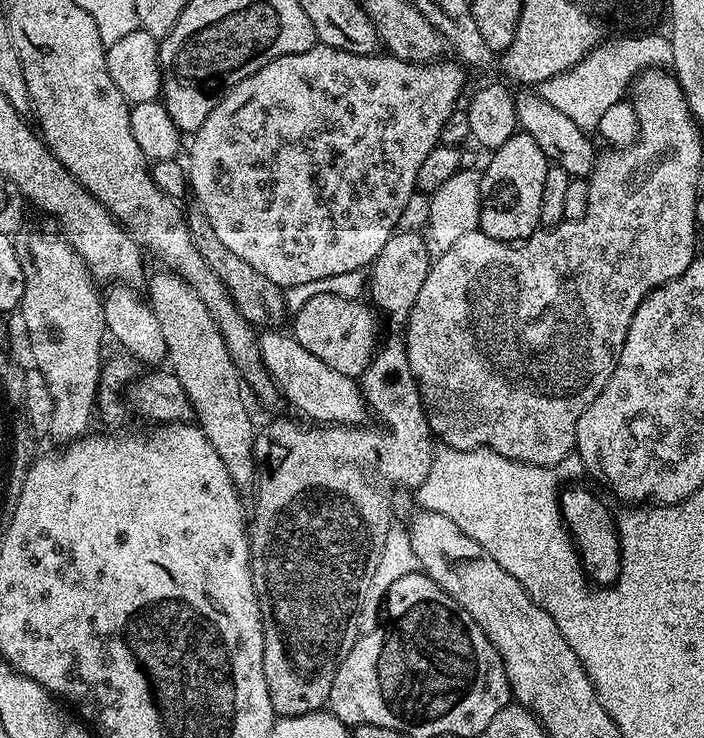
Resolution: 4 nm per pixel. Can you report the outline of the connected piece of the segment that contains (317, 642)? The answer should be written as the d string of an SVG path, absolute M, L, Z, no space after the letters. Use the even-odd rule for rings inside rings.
M385 339L377 347L370 366L359 377L358 383L364 394L364 402L373 413L380 415L380 420L392 432L379 432L369 426L349 426L333 424L331 426L313 426L308 422L296 420L276 420L273 424L262 427L256 433L256 513L250 516L250 551L252 553L252 581L260 607L260 620L264 623L264 673L266 674L266 690L270 690L270 702L274 706L277 717L301 716L307 712L321 711L328 703L330 686L334 686L334 674L338 674L338 666L350 654L356 644L358 630L358 614L362 610L362 602L370 595L370 578L374 578L374 569L382 558L382 546L386 542L386 534L394 527L392 520L392 488L409 488L415 490L422 482L426 482L426 474L430 474L434 455L434 437L428 419L424 413L424 404L420 400L420 391L416 379L410 370L410 362L406 358L403 339Z

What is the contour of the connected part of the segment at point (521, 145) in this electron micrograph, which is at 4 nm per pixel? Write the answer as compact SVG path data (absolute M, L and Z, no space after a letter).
M517 130L501 148L495 149L489 156L492 157L489 158L488 165L482 168L479 231L495 240L523 242L541 227L542 186L546 183L550 161L542 152L541 146L523 130Z

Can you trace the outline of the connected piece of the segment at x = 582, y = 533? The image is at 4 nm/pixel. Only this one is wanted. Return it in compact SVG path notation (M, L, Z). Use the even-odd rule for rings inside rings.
M573 483L573 488L565 487L558 499L560 515L564 517L564 527L568 529L572 543L580 554L580 564L584 575L596 586L611 586L620 576L620 534L617 521L608 513L608 508L582 485Z

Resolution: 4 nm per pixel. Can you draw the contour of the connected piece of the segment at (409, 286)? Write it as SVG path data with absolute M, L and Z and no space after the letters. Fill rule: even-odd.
M397 231L390 238L390 242L382 246L382 254L378 254L378 258L371 264L370 271L367 273L366 289L367 295L372 295L371 303L381 313L388 312L389 318L400 325L407 321L412 303L418 298L418 290L422 290L422 282L426 282L430 263L429 241L416 232L404 231Z

